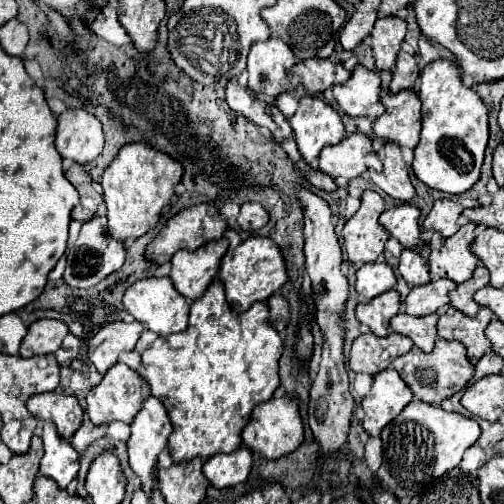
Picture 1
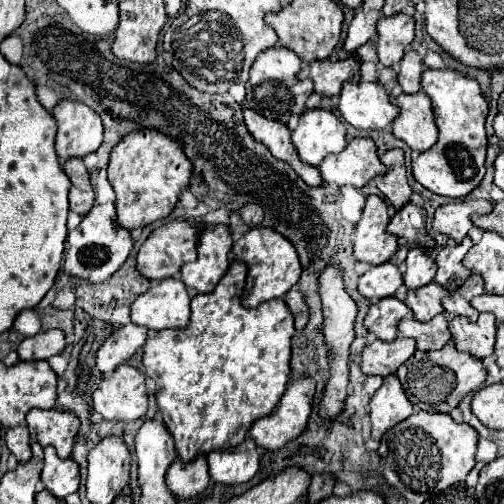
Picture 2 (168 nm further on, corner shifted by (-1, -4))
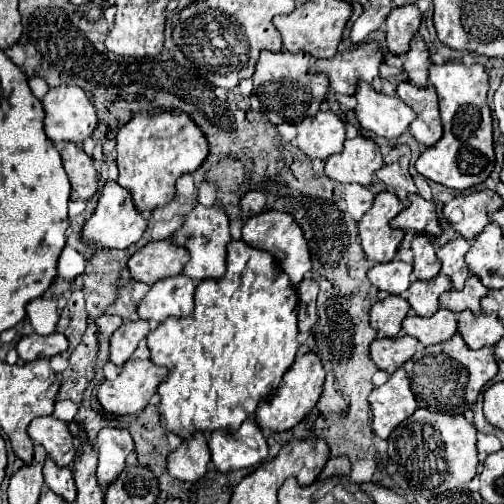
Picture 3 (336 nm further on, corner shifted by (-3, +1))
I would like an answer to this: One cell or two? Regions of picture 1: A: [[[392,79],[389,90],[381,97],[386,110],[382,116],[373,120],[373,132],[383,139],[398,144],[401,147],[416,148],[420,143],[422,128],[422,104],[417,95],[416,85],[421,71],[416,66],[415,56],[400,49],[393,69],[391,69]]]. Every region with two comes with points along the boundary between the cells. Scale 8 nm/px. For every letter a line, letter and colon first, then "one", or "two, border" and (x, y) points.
A: two, border (415, 89), (403, 89), (396, 92), (388, 91)

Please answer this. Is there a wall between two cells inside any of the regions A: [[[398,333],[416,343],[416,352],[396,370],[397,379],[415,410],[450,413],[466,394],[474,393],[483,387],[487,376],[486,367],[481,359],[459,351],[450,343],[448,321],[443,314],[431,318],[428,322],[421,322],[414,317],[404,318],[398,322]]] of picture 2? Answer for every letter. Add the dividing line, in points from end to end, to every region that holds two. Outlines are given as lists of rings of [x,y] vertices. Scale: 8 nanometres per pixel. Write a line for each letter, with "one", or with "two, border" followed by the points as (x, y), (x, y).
A: two, border (449, 343), (445, 343), (439, 349), (416, 350)

